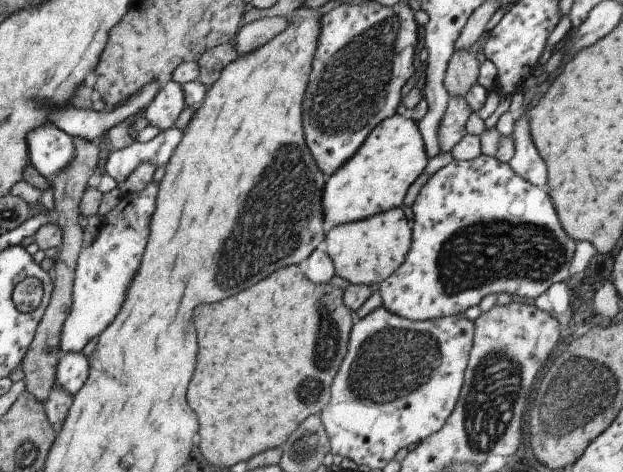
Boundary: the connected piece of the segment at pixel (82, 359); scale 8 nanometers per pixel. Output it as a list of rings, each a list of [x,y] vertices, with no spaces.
[[[81,352],[65,353],[57,363],[55,371],[55,383],[64,388],[70,396],[83,386],[88,373],[88,360]]]

